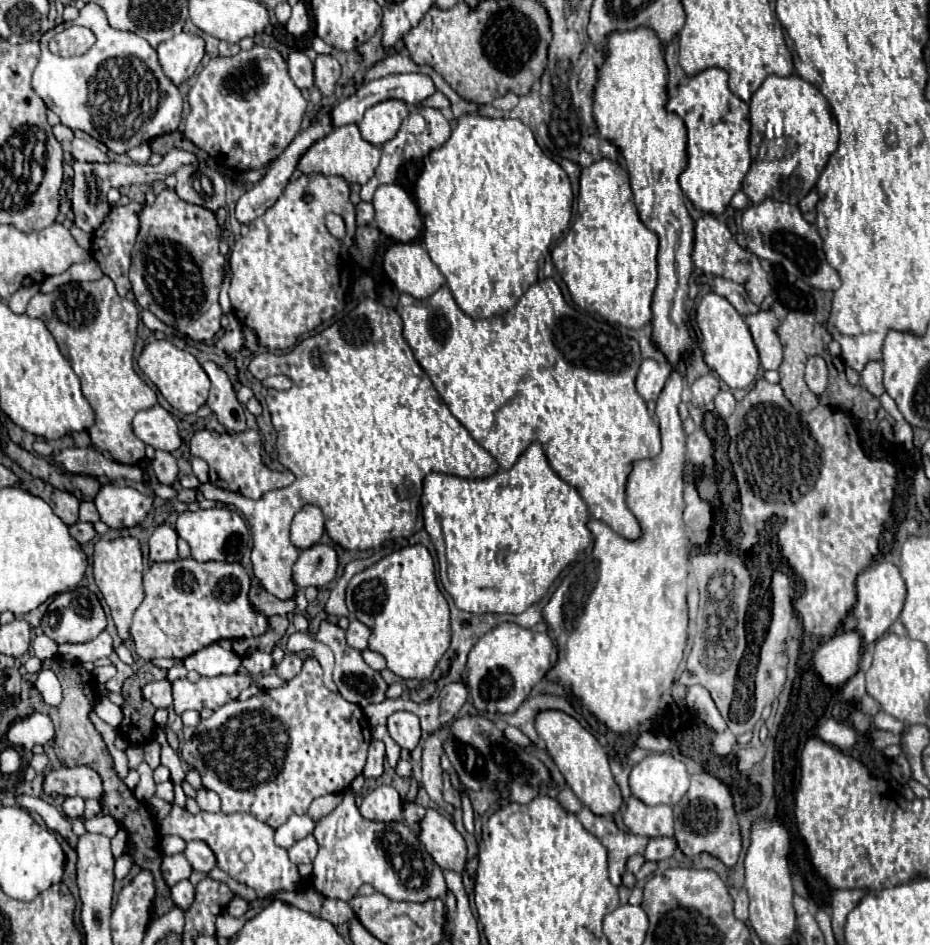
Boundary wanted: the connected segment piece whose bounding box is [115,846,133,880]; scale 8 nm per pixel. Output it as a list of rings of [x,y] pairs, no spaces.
[[[127,846],[127,852],[115,862],[115,878],[117,878],[117,880],[125,878],[125,876],[129,874],[131,866],[133,866],[133,862],[129,862],[129,846]]]

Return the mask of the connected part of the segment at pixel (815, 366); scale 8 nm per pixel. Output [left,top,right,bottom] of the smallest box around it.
[805,356,827,394]

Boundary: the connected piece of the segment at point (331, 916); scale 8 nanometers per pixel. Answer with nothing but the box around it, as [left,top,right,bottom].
[319,898,353,926]

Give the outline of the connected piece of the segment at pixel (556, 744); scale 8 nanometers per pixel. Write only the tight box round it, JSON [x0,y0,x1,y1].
[535,710,621,814]

